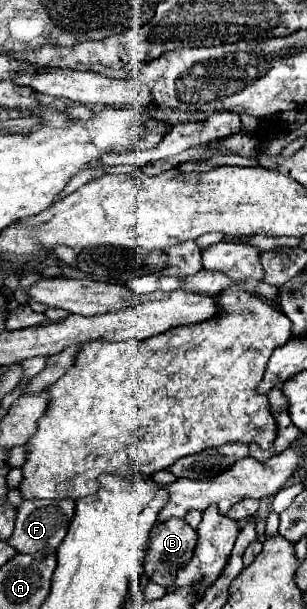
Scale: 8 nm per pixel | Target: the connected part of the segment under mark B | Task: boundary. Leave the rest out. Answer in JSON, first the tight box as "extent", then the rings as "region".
{"extent":[146,518,196,588],"region":[[[182,518],[156,524],[146,552],[146,576],[162,588],[174,588],[174,572],[190,562],[196,542],[196,530]]]}

